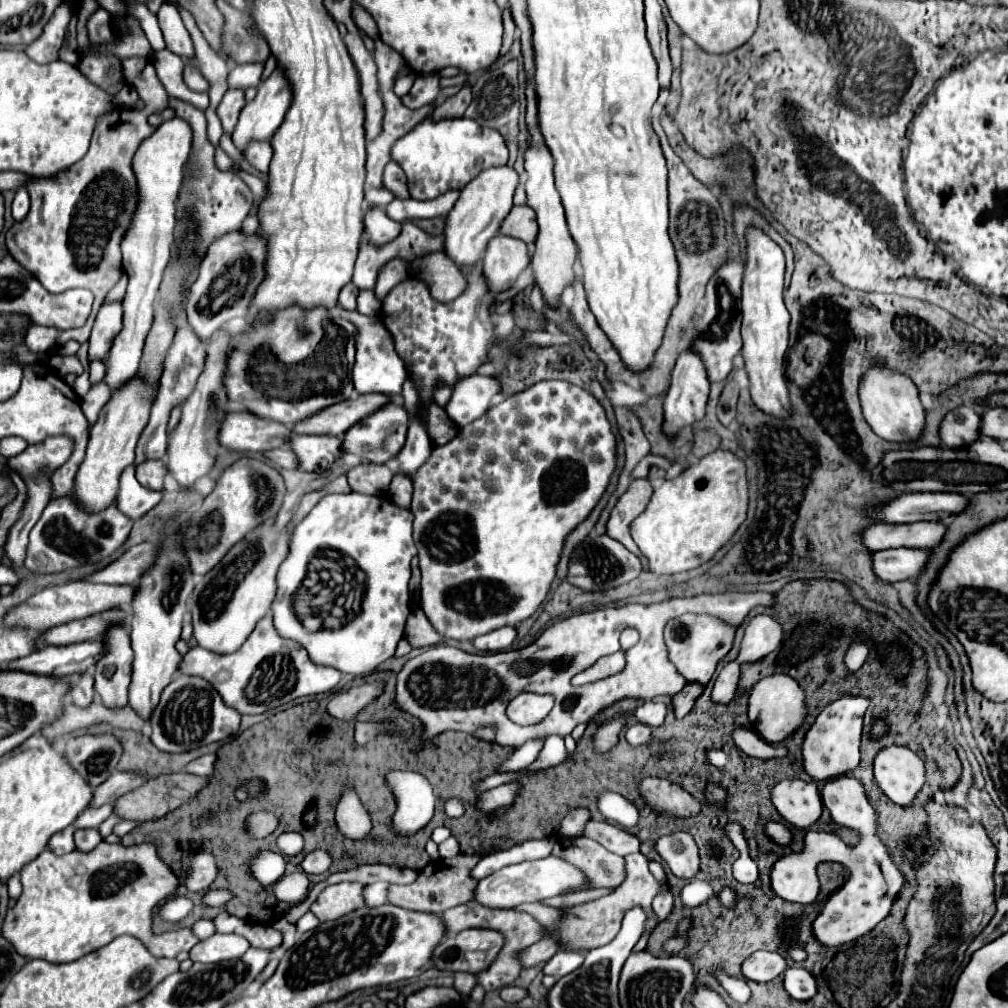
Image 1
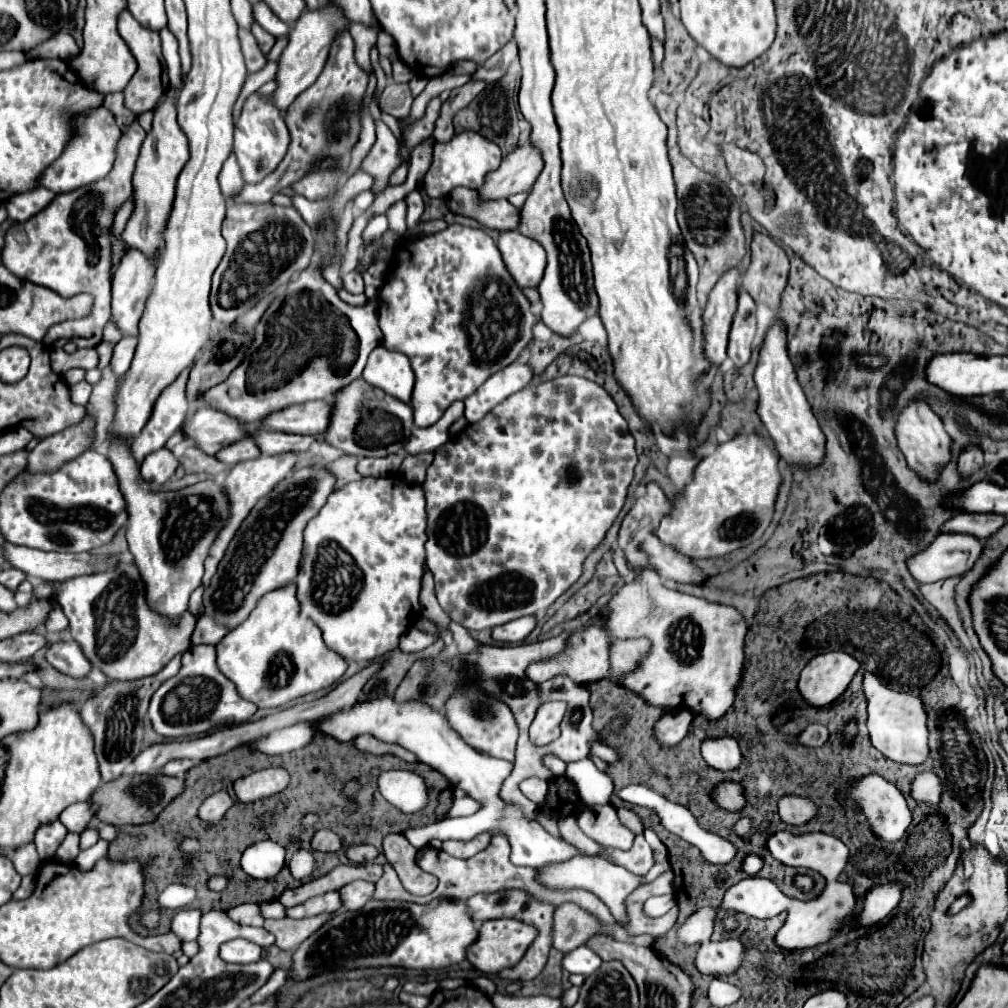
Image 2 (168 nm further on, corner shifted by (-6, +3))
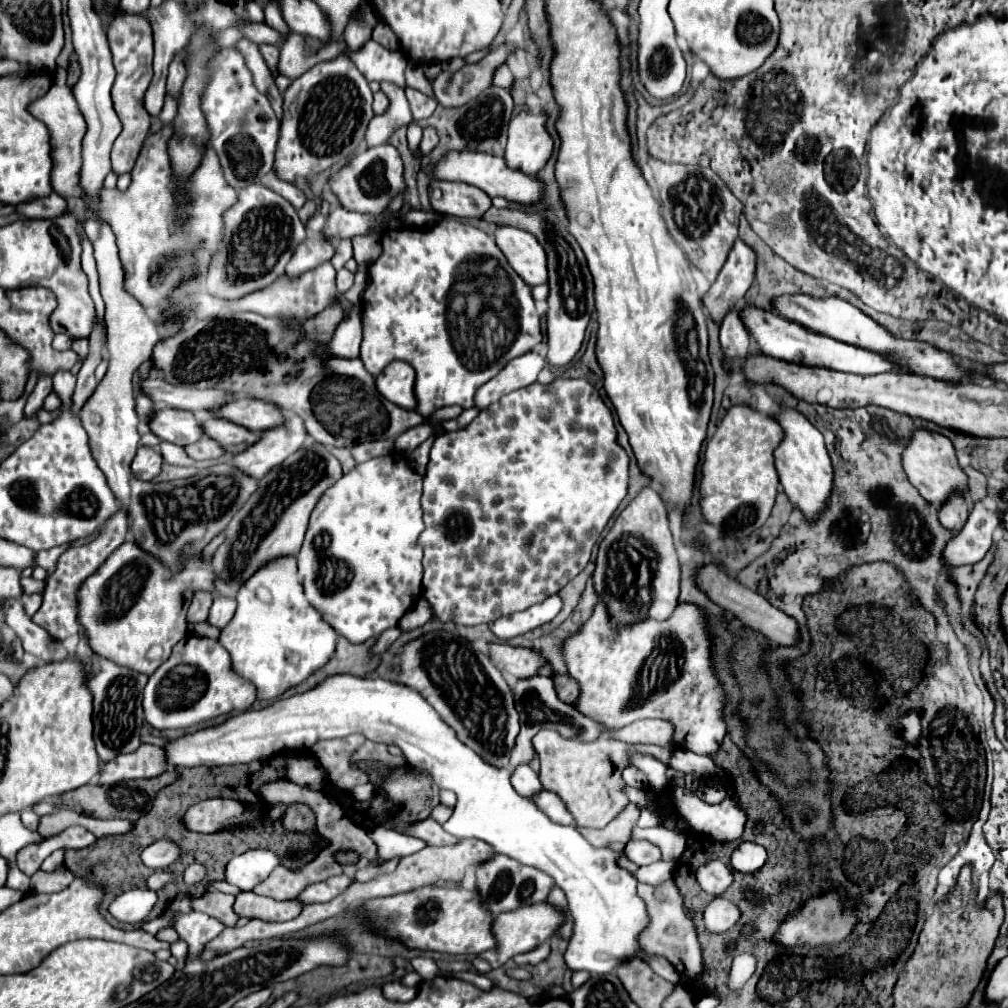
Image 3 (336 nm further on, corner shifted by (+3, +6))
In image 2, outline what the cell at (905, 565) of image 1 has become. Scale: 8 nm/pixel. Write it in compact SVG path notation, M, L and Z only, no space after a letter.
M940 534L924 550L906 560L910 576L924 584L950 576L960 576L972 568L982 552L982 542L968 534Z

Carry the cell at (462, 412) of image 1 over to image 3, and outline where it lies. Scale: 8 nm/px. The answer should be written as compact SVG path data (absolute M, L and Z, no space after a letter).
M529 351L529 353L509 361L499 375L495 375L491 381L487 381L477 391L475 405L483 409L483 407L499 401L503 395L535 383L537 375L541 373L541 369L545 365L547 365L545 359L539 353L535 353L535 351Z

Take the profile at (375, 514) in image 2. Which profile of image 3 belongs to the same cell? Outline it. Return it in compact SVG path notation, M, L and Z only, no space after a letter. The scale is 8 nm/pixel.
M381 455L379 459L369 459L365 463L359 463L359 467L355 467L349 473L345 473L335 485L331 485L325 491L325 495L319 499L317 507L313 509L313 515L309 519L309 529L305 533L303 547L301 547L299 555L297 555L297 561L299 561L299 581L305 587L305 597L309 599L309 603L313 603L313 607L317 607L323 613L323 619L339 635L343 635L351 643L363 643L363 641L367 641L371 637L379 637L385 629L395 627L399 623L399 619L407 613L407 609L421 595L421 577L423 577L421 559L423 559L423 549L417 547L417 537L425 529L425 525L423 525L423 511L421 511L421 485L423 485L423 477L409 467L407 457L401 459L397 455Z

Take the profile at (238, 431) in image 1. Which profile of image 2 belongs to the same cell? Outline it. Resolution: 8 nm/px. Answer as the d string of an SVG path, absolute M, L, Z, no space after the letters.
M200 406L186 420L184 432L188 438L196 440L198 448L206 454L216 454L222 446L230 446L230 442L250 436L244 424L212 406Z

